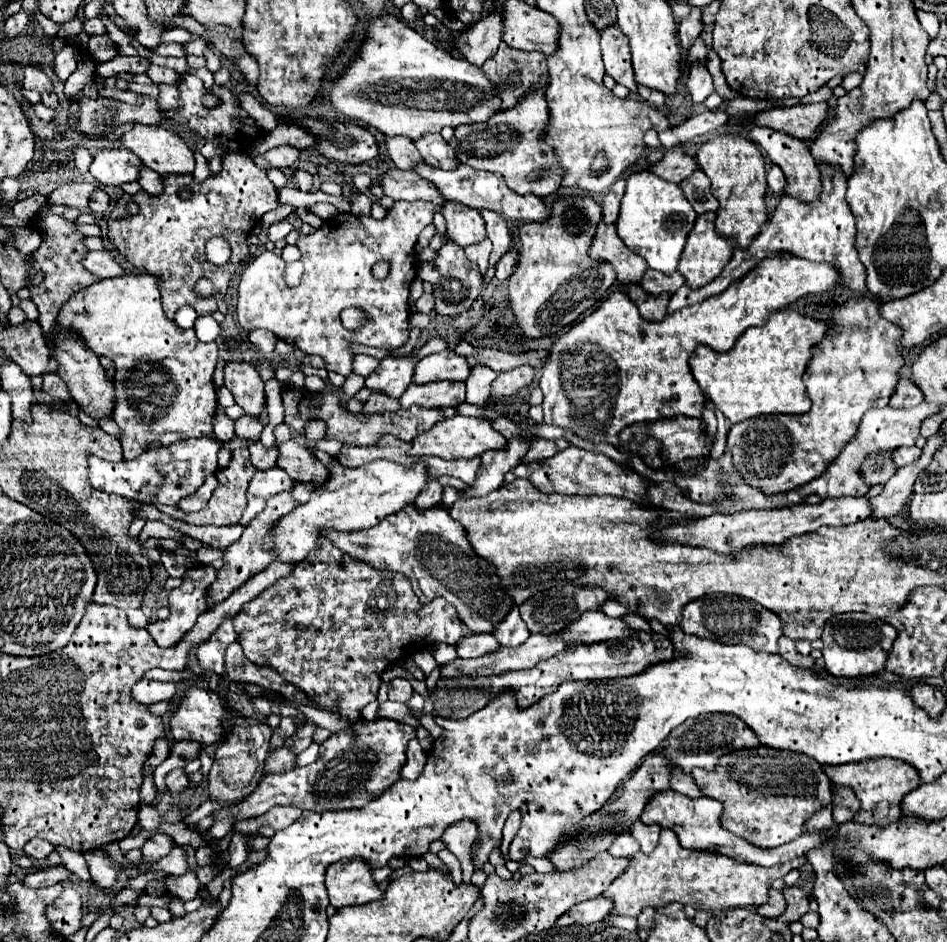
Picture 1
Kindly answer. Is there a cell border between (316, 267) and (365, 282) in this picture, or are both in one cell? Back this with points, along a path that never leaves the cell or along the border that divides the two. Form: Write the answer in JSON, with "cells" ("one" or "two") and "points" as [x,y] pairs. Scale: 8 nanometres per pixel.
{"cells":"one","points":[[361,269]]}

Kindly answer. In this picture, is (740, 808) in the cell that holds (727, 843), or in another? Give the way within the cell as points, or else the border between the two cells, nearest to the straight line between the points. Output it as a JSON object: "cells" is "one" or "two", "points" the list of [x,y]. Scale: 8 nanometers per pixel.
{"cells":"two","points":[[703,796],[711,797],[723,803],[720,820],[722,827],[725,827],[726,831],[731,831],[734,835],[747,839],[756,847],[768,848]]}

